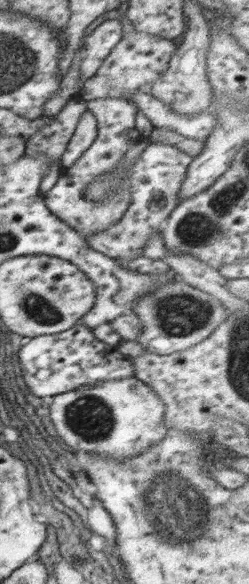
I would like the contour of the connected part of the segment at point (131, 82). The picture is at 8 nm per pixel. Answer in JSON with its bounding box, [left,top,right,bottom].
[78,28,178,104]

